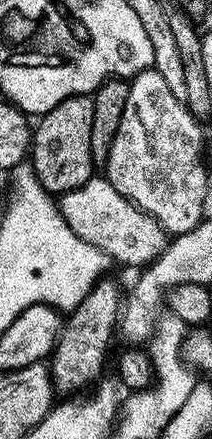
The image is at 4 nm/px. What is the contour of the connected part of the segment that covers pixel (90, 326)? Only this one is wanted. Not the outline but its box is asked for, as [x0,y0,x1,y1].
[51,279,123,395]

